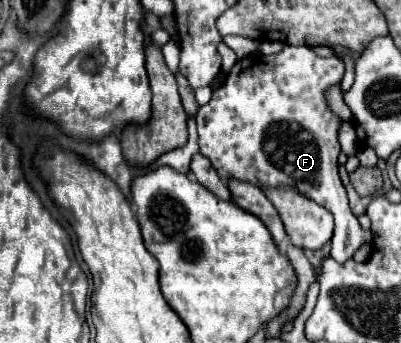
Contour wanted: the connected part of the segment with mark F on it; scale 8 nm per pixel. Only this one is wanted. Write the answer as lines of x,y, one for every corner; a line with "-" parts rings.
285,46
279,54
271,54
271,56
265,56
265,54
257,52
257,54
247,56
247,58
237,60
237,64
235,64
235,66
231,68
231,72
225,76
223,84
213,92
211,100
209,100
205,106
201,106
199,112
197,112
197,116
195,116
195,120
197,120
197,130
199,130
199,148
201,148
201,154
211,160
213,168
217,170
217,174
219,174
223,180
235,178
235,180
239,180
239,182
249,182
249,184
253,184
253,186
257,186
257,188
285,188
285,186
289,188
289,186
293,186
293,188
297,188
303,196
315,200
317,204
321,204
323,208
327,208
327,210
333,214
333,218
335,218
335,238
331,240
331,258
337,260
339,264
345,264
347,260
351,260
353,254
355,254
355,250
357,250
363,242
371,242
371,238
373,238
371,232
361,232
361,226
357,224
355,214
349,210
347,192
345,192
345,186
343,186
343,182
341,182
341,178
339,178
337,156
339,156
339,152
341,152
341,144
339,144
341,118
331,112
331,108
329,108
329,104
327,104
327,90
329,90
331,86
337,86
337,84
341,82
343,72
345,72
345,64
343,64
337,56
333,56
333,58
321,58
321,56
317,56
309,46

